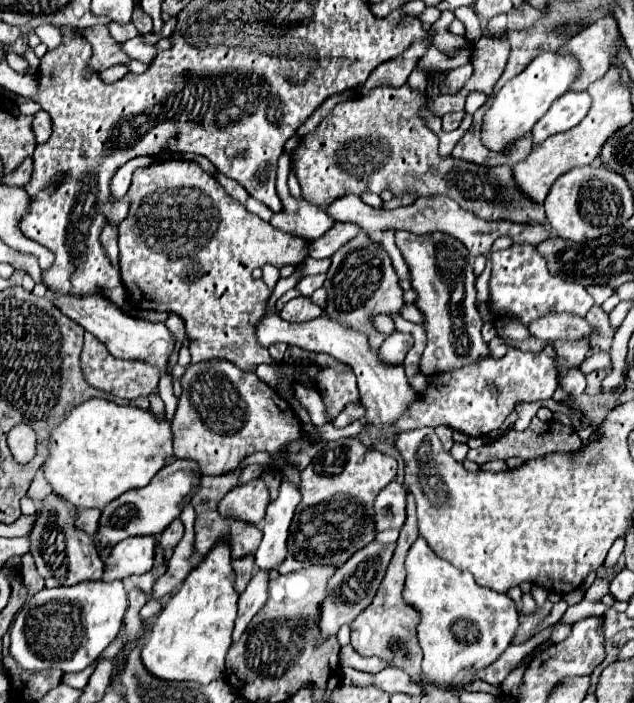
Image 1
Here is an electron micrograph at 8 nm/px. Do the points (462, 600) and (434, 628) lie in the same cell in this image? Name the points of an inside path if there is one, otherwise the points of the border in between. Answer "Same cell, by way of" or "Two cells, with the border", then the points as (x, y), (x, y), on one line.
Same cell, by way of (442, 620)

